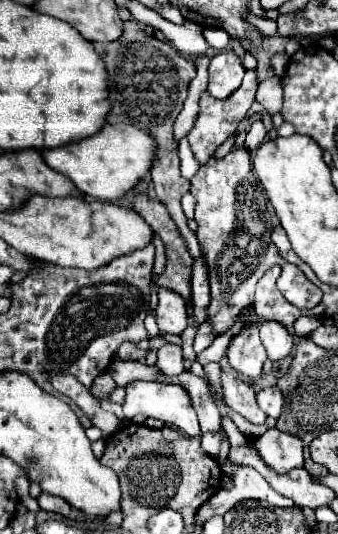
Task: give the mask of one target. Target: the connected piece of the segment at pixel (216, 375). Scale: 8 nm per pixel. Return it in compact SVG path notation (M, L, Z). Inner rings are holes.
M210 362L210 364L206 364L206 366L204 366L204 372L206 372L206 376L210 378L210 384L212 384L214 390L216 390L218 400L224 404L224 400L222 400L222 390L220 390L220 374L222 374L220 362Z

